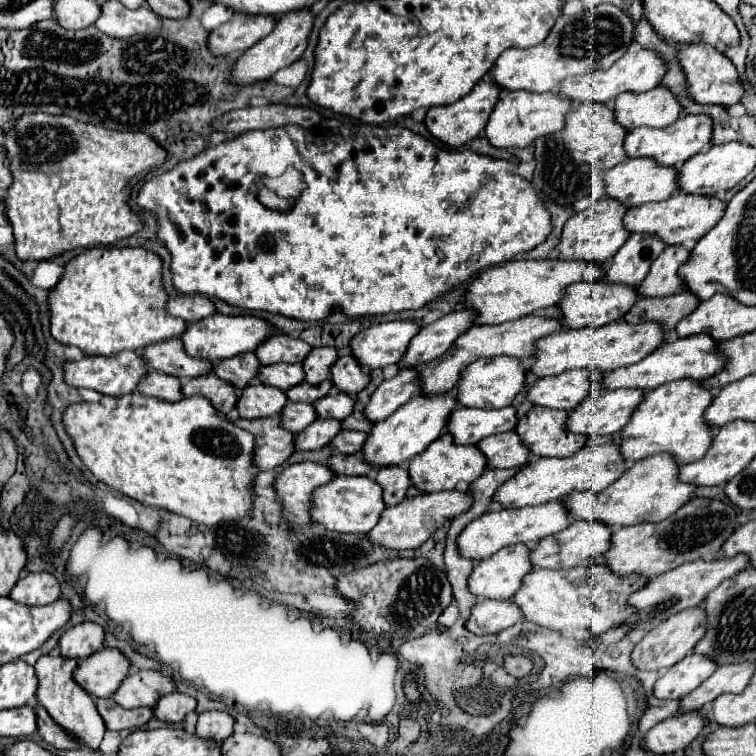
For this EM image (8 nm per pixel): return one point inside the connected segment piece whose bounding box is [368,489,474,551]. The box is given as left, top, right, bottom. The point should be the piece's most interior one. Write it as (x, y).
(407, 525)

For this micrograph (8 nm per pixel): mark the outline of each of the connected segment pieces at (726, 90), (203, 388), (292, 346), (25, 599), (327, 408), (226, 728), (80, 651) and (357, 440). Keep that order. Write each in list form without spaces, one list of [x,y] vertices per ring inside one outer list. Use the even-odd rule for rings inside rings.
[[[688,45],[686,49],[680,49],[680,65],[686,71],[688,77],[688,89],[690,95],[696,103],[718,103],[724,107],[736,105],[740,103],[740,99],[744,97],[744,87],[740,83],[736,65],[720,51],[716,51],[714,47],[708,45]]]
[[[214,373],[190,379],[182,385],[182,393],[184,397],[192,397],[192,395],[204,395],[206,399],[212,401],[212,405],[222,413],[228,415],[236,403],[238,403],[238,395],[236,395],[236,387],[228,385],[226,381],[222,381],[220,377],[216,377]]]
[[[284,333],[272,335],[262,345],[258,345],[256,353],[262,365],[272,363],[302,363],[306,359],[306,353],[310,353],[312,347],[302,339],[292,339]]]
[[[48,571],[28,573],[10,591],[10,597],[14,601],[26,603],[26,605],[48,605],[48,603],[60,599],[60,595],[62,595],[60,583]]]
[[[334,389],[322,401],[318,401],[314,405],[314,409],[316,409],[318,417],[322,417],[322,419],[332,417],[332,419],[342,421],[354,411],[354,399],[350,395],[346,395],[346,393],[342,393],[342,391]]]
[[[204,711],[198,715],[198,723],[196,723],[196,735],[202,739],[210,739],[210,741],[218,741],[222,743],[224,739],[228,739],[234,733],[234,717],[222,711]]]
[[[90,621],[68,629],[58,643],[60,655],[74,659],[86,659],[92,653],[100,651],[102,647],[104,647],[104,629]]]
[[[340,431],[338,437],[334,437],[332,445],[344,455],[356,455],[362,451],[366,439],[368,439],[368,433],[362,433],[362,431]]]

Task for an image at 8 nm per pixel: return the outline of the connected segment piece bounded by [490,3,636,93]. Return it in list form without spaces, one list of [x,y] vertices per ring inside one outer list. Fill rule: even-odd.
[[[602,3],[594,11],[582,11],[578,15],[562,15],[552,27],[550,35],[534,47],[528,49],[506,49],[494,69],[490,71],[492,79],[508,91],[526,89],[526,91],[556,91],[558,85],[570,75],[582,75],[598,69],[608,69],[614,65],[632,45],[636,25],[632,17],[618,9],[616,5]]]

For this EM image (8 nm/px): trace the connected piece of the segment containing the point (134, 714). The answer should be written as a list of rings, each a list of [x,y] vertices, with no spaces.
[[[112,697],[110,699],[98,699],[98,713],[102,715],[106,729],[122,731],[122,729],[138,729],[144,727],[152,717],[152,707],[138,707],[138,709],[122,709]]]

